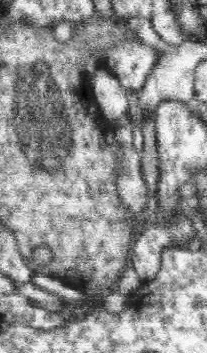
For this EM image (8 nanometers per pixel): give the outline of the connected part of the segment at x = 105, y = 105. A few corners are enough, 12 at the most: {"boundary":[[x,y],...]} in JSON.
{"boundary":[[99,67],[90,78],[93,100],[112,124],[127,114],[127,92]]}

